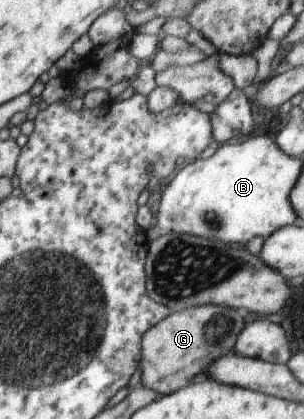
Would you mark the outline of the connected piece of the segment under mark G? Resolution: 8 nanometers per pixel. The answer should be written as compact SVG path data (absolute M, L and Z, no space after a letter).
M203 305L171 312L143 334L140 361L143 387L162 396L202 378L209 363L234 353L237 336L246 324L244 317L249 313L245 308L235 310L225 305Z

